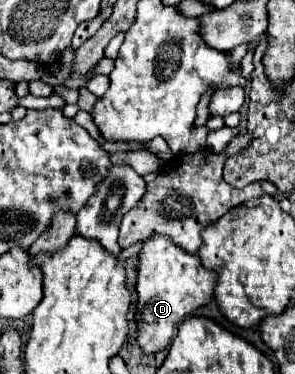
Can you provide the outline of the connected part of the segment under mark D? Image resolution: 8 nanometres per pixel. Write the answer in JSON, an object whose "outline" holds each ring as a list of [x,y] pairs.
{"outline":[[[155,235],[147,239],[139,251],[137,265],[137,345],[145,355],[155,355],[169,347],[177,325],[199,307],[207,305],[213,297],[215,273],[205,269],[197,255],[185,253],[169,237]]]}

